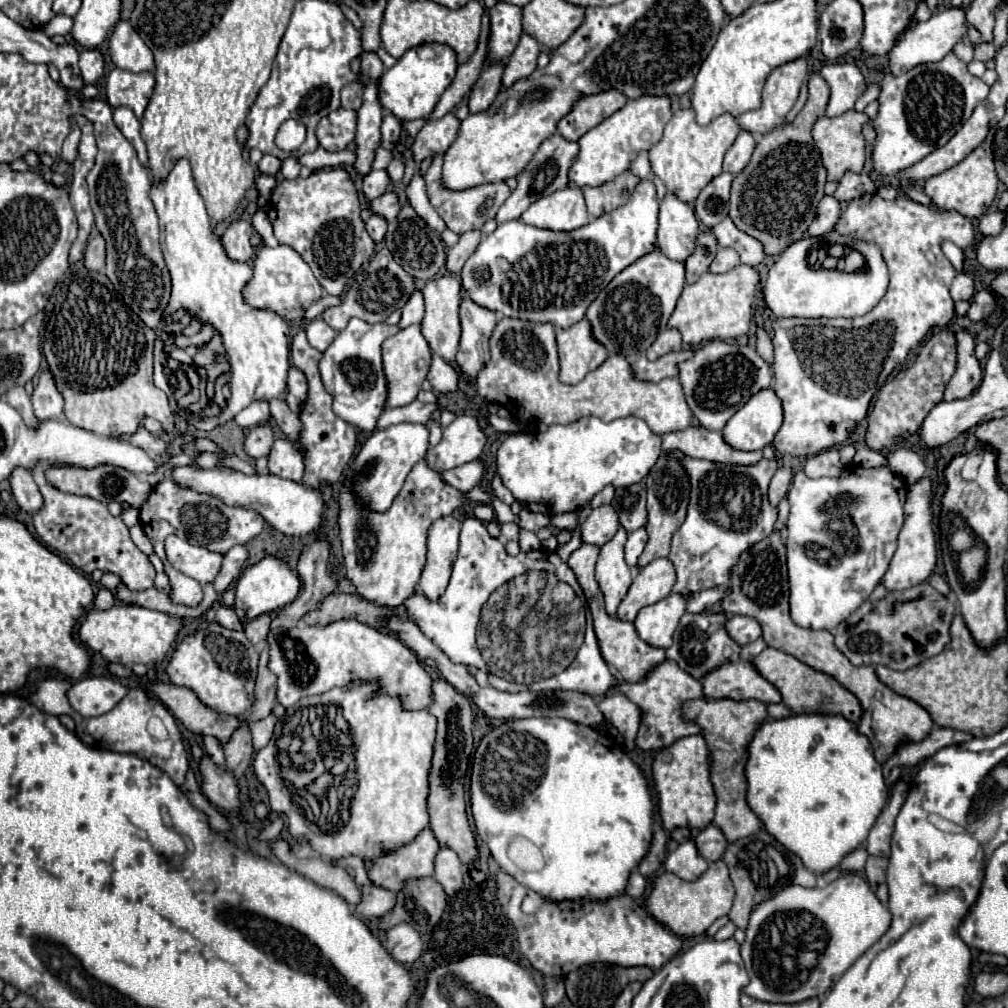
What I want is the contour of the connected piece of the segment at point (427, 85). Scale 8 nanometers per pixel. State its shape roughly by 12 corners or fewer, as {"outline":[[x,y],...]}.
{"outline":[[409,49],[379,79],[401,121],[427,117],[457,71],[455,51]]}

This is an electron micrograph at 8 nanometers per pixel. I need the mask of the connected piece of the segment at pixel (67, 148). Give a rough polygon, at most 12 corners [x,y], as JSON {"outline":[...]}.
{"outline":[[73,119],[73,131],[63,143],[61,161],[73,163],[77,159],[77,145],[81,129]]}

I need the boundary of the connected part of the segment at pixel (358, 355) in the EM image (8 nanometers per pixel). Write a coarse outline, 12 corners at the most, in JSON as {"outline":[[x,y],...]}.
{"outline":[[349,325],[323,351],[337,417],[373,431],[387,395],[381,343],[397,325]]}

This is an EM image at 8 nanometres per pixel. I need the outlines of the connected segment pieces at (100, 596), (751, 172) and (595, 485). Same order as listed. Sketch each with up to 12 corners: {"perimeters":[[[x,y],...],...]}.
{"perimeters":[[[102,588],[94,599],[94,606],[106,610],[115,604],[115,595]],[[811,71],[793,123],[733,179],[731,221],[781,255],[805,237],[827,175],[811,129],[829,85]],[[639,417],[513,433],[497,473],[529,511],[639,483],[661,437]]]}

